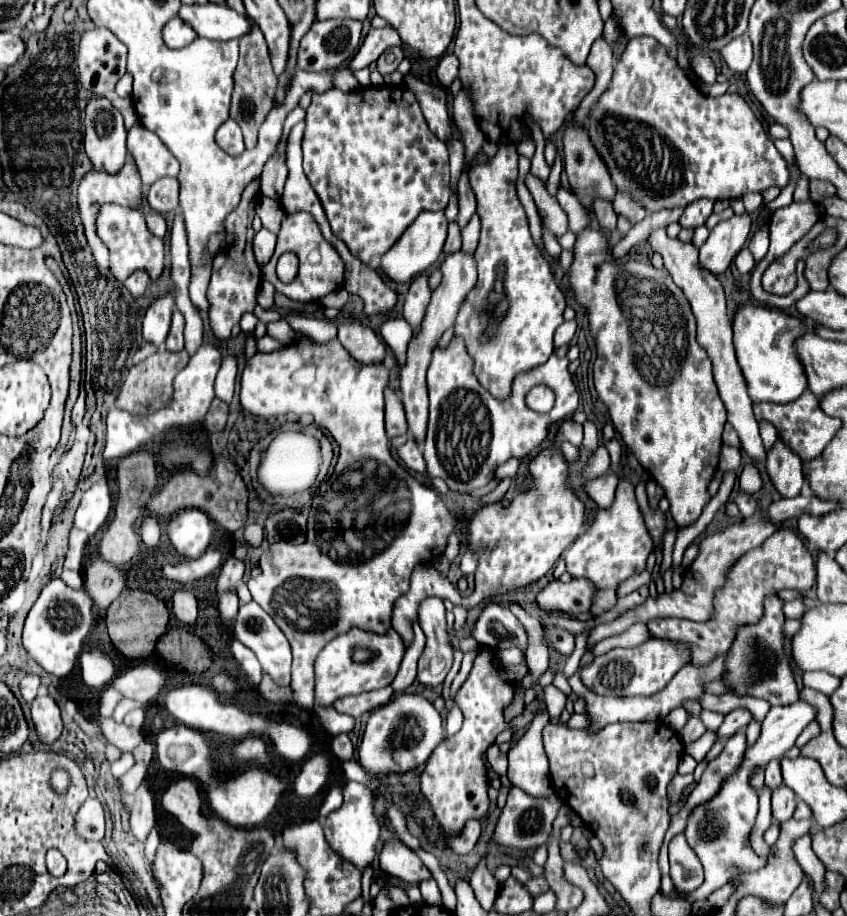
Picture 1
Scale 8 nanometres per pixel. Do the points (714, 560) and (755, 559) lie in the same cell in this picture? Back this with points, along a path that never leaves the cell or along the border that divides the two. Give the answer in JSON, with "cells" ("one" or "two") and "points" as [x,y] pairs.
{"cells":"two","points":[[711,615],[713,612],[713,593],[724,584],[725,575],[729,567],[742,554],[760,546],[769,535],[772,535],[777,530],[777,527]]}

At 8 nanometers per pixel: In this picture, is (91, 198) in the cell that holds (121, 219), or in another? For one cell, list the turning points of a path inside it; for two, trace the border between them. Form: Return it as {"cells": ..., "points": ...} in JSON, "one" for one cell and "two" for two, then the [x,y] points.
{"cells":"two","points":[[110,274],[110,249],[104,244],[104,241],[97,233],[99,209],[104,204],[114,203],[118,206],[123,206],[125,209],[142,212]]}

